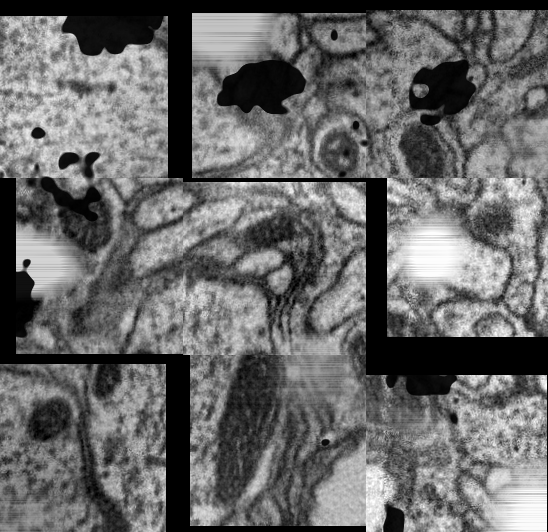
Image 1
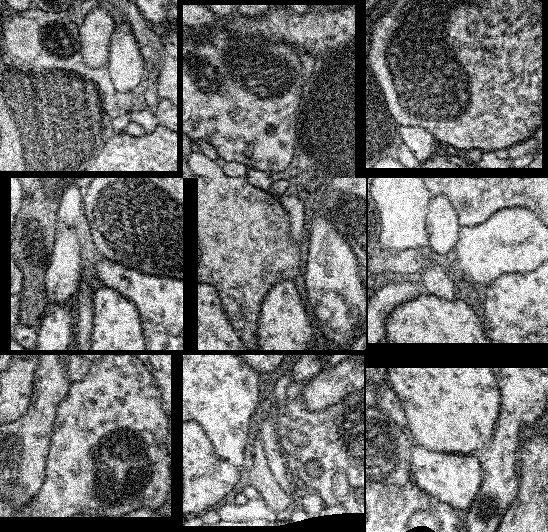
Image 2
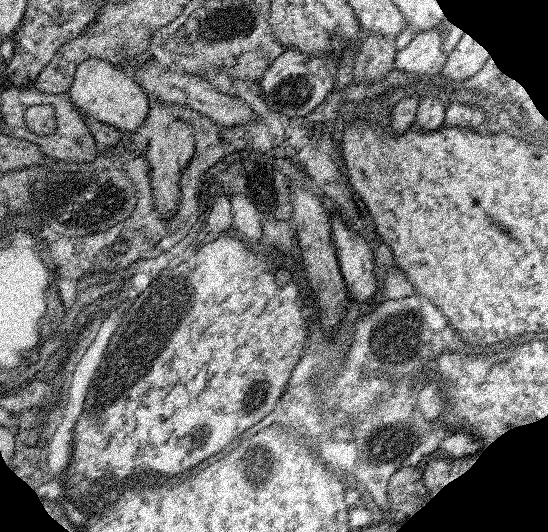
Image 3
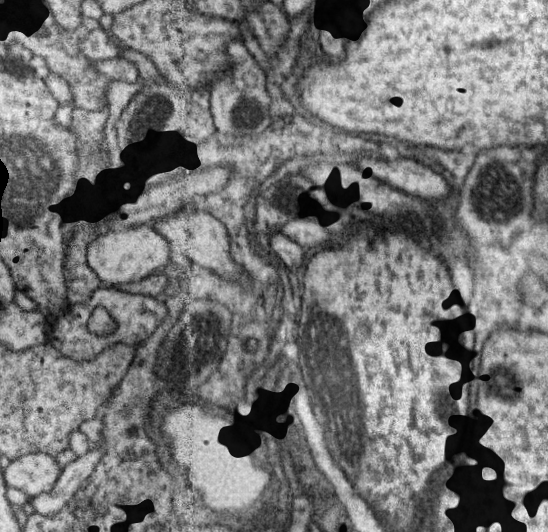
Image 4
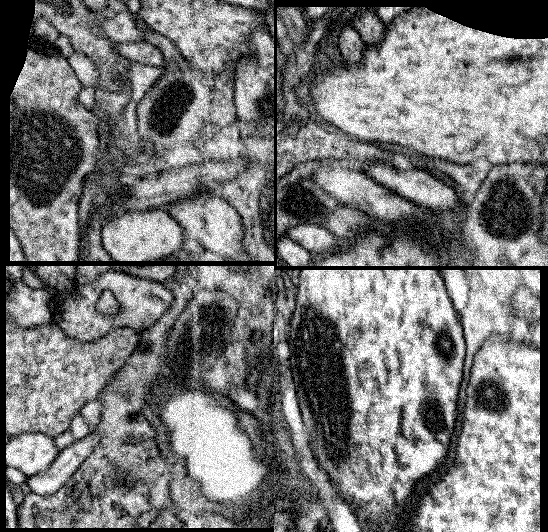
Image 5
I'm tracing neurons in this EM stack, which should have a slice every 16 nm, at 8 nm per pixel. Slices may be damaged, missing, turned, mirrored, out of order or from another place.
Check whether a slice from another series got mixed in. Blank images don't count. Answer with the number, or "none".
2

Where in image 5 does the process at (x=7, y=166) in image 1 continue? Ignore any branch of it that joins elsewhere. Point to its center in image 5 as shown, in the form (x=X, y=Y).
(x=496, y=68)

